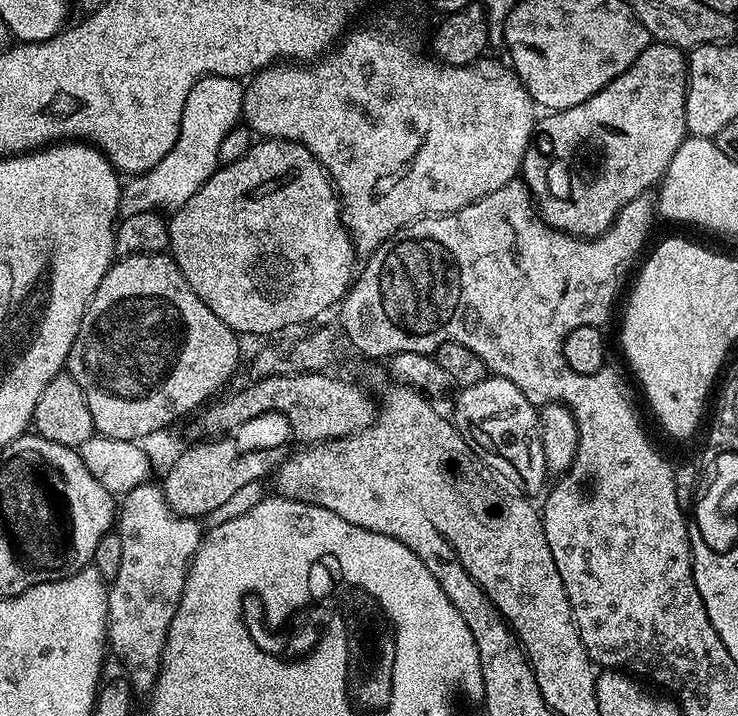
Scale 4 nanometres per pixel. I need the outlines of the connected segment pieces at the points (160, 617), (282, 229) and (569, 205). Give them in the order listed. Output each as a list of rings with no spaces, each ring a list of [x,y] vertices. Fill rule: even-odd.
[[[145,482],[123,493],[118,508],[122,566],[108,588],[107,643],[124,663],[127,679],[137,693],[151,693],[162,671],[164,643],[180,605],[188,567],[200,548],[201,521],[179,516],[164,497],[159,483]]]
[[[264,138],[253,143],[250,151],[238,158],[238,162],[217,167],[215,174],[184,205],[175,209],[173,216],[176,217],[171,217],[168,223],[168,248],[172,259],[182,270],[186,282],[190,282],[194,294],[198,294],[198,298],[202,298],[202,302],[206,302],[206,306],[210,306],[210,310],[214,310],[214,314],[218,314],[218,318],[222,318],[222,322],[226,322],[226,326],[230,326],[237,334],[253,332],[256,336],[268,336],[271,332],[280,332],[283,328],[290,327],[291,324],[304,324],[307,320],[322,315],[327,308],[335,309],[352,286],[354,273],[357,271],[358,253],[348,225],[344,222],[340,197],[332,177],[321,166],[320,159],[306,145],[296,140]]]
[[[652,42],[649,43],[648,48],[638,56],[636,61],[621,76],[611,80],[598,94],[586,98],[586,102],[578,102],[578,106],[552,110],[547,114],[541,115],[536,122],[536,135],[528,144],[522,165],[522,179],[527,184],[529,190],[531,190],[532,199],[540,215],[548,221],[553,229],[581,238],[600,236],[607,228],[611,228],[617,216],[619,216],[620,211],[625,206],[630,202],[634,202],[634,198],[645,195],[649,191],[647,188],[655,189],[659,185],[660,181],[664,178],[664,171],[668,169],[670,160],[674,158],[674,154],[678,150],[678,146],[682,146],[685,136],[689,135],[689,130],[686,126],[687,93],[688,61],[685,53],[672,44]]]

